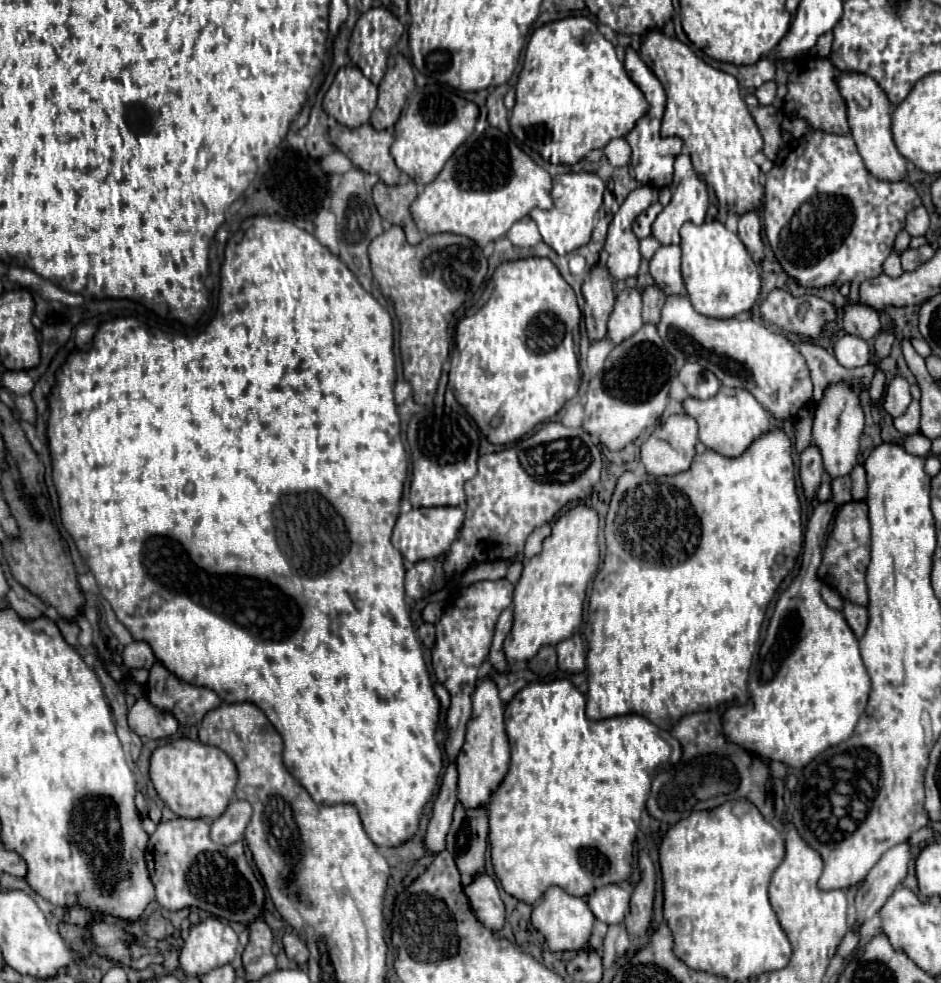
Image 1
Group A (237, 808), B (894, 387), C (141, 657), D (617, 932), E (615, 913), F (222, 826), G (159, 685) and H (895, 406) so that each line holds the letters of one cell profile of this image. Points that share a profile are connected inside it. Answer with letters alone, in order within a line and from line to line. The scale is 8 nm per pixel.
A F
B H
C
D
E
G

